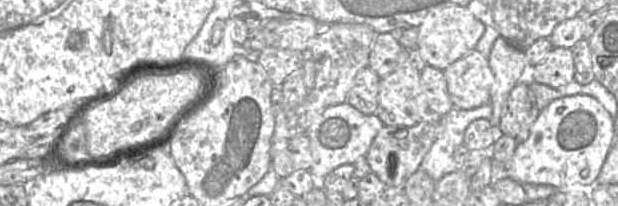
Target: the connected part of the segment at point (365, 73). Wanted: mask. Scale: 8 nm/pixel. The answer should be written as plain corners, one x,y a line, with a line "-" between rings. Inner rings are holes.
368,66
354,78
347,102
363,114
376,114
381,77

